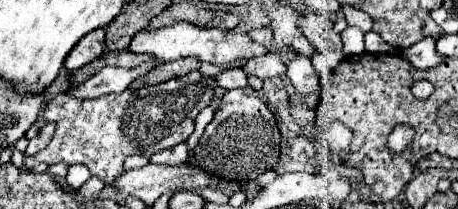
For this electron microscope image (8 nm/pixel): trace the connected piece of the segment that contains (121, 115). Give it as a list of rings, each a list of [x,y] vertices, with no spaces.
[[[194,70],[156,86],[124,90],[122,94],[106,94],[92,100],[82,100],[68,92],[56,94],[42,112],[44,122],[56,124],[54,136],[42,152],[26,156],[22,168],[32,170],[40,162],[56,164],[58,160],[66,164],[84,164],[92,176],[110,186],[124,172],[122,164],[128,156],[144,154],[150,158],[160,150],[184,142],[194,132],[194,120],[200,110],[210,106],[216,86],[216,78],[204,78]]]

